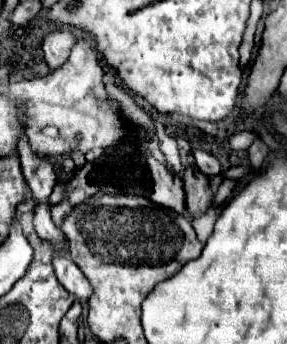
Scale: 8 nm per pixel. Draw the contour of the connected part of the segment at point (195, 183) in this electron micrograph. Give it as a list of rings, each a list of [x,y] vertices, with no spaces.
[[[177,138],[177,146],[183,152],[183,158],[181,158],[183,174],[181,174],[181,178],[185,184],[185,204],[193,216],[199,216],[199,214],[207,212],[207,208],[211,206],[213,190],[209,186],[209,178],[195,168],[189,142],[185,138]]]

